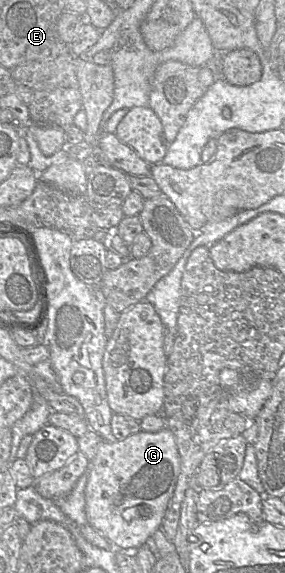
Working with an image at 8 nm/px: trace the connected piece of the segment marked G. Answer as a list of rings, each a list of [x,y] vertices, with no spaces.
[[[167,427],[157,432],[140,430],[122,440],[108,442],[97,432],[89,429],[77,438],[77,442],[79,450],[90,461],[85,489],[85,511],[88,523],[110,540],[116,550],[135,551],[147,544],[151,541],[153,533],[161,529],[180,472],[180,458],[171,430]]]

